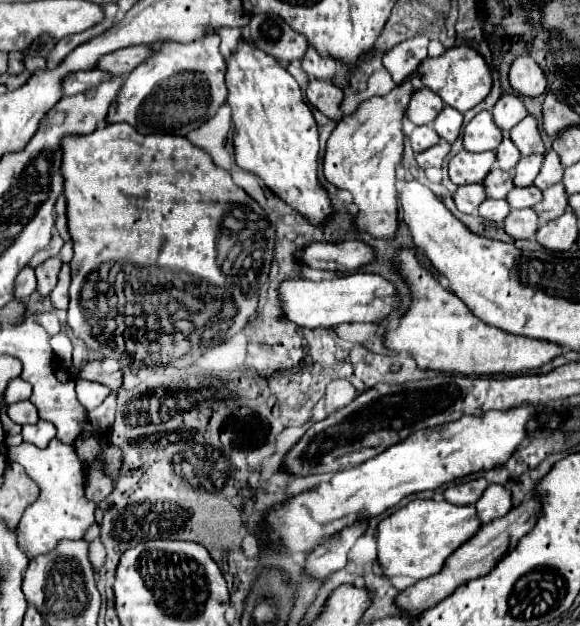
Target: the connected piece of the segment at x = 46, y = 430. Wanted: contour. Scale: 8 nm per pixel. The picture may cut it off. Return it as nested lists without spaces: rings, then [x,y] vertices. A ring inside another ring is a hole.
[[[39,421],[37,425],[23,425],[23,441],[33,443],[37,447],[47,447],[47,443],[55,437],[55,427],[47,421]]]

